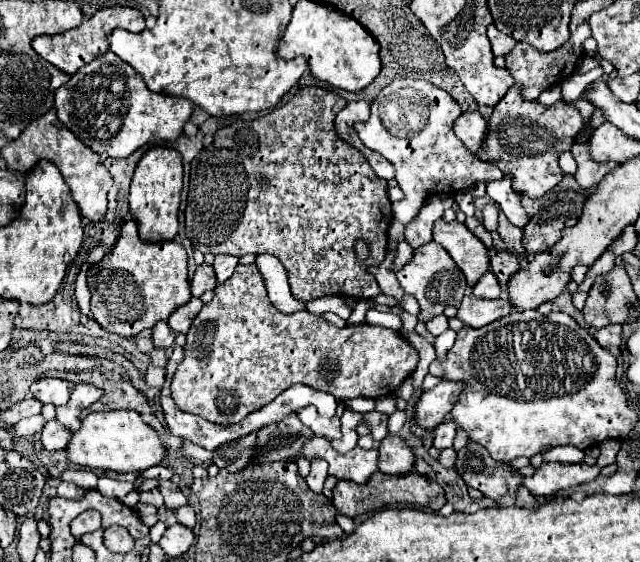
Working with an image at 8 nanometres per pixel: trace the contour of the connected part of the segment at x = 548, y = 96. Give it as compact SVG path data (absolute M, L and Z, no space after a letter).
M553 85L547 88L546 90L544 90L540 94L538 101L545 106L551 106L556 102L560 101L561 98L562 95L561 95L560 85Z

